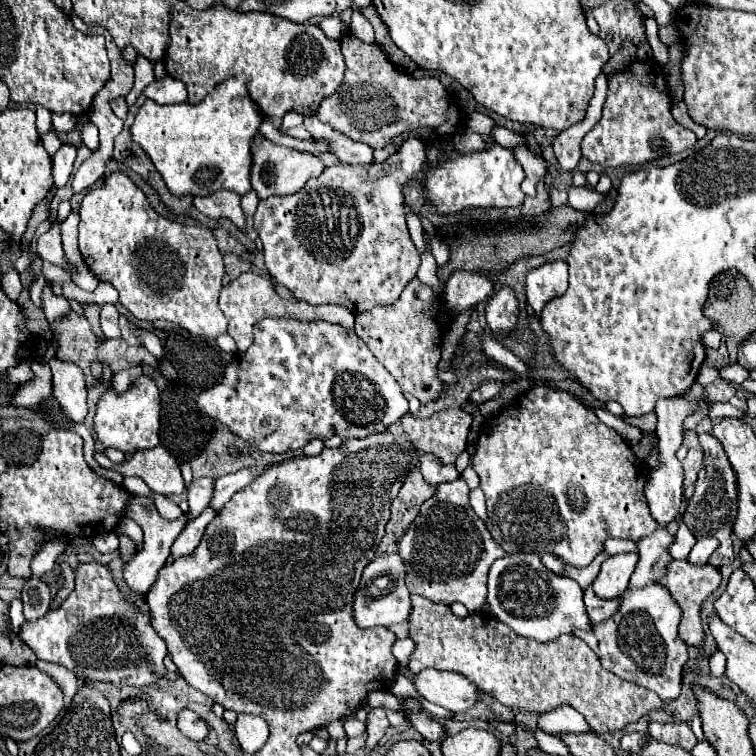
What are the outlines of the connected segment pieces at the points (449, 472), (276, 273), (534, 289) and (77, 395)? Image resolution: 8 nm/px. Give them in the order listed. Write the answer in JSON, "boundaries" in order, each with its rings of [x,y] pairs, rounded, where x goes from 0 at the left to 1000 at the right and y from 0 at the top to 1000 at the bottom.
{"boundaries":[[[[558,603],[558,627],[561,632],[571,640],[571,643],[579,643],[579,640],[587,640],[587,638],[598,638],[603,632],[608,632],[608,627],[603,624],[603,616],[601,614],[582,614],[577,606],[571,603]]],[[[540,183],[532,196],[505,217],[444,217],[431,222],[421,235],[413,235],[386,259],[360,259],[344,265],[336,283],[336,302],[349,323],[352,357],[365,376],[381,381],[394,397],[413,405],[444,402],[466,410],[466,415],[479,415],[495,405],[513,405],[524,399],[556,352],[556,336],[537,302],[537,270],[532,249],[545,230],[556,230],[558,220],[563,217],[563,198],[566,193],[558,183]]],[[[746,344],[725,347],[709,357],[701,357],[696,365],[696,397],[706,407],[712,421],[722,399],[735,392],[743,392],[751,381],[751,352]]],[[[69,474],[63,481],[71,497],[71,526],[77,529],[82,548],[95,558],[111,558],[116,548],[111,492],[98,479],[82,479],[77,474]]]]}

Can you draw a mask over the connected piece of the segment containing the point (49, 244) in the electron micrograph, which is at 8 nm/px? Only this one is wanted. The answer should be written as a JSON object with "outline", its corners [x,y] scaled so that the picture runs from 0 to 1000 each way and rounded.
{"outline":[[[69,296],[69,302],[56,310],[48,320],[48,331],[50,331],[50,339],[58,341],[58,344],[66,344],[69,349],[85,354],[90,361],[97,360],[97,353],[90,351],[87,339],[85,339],[85,331],[82,331],[82,320],[79,320],[79,296]]]}

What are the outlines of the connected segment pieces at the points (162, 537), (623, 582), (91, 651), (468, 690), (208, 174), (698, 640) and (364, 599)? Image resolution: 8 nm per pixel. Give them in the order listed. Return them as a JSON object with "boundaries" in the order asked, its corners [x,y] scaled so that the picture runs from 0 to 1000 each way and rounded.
{"boundaries":[[[[190,680],[190,685],[183,688],[185,698],[190,701],[190,725],[185,733],[177,733],[177,738],[169,741],[161,751],[167,775],[188,788],[206,770],[212,751],[225,735],[228,717],[246,696],[243,683],[238,683],[230,690],[220,690],[220,688],[214,690],[217,693],[206,693],[206,680],[196,680],[196,683]]],[[[812,733],[799,741],[791,765],[786,767],[786,783],[791,791],[817,791],[828,778],[839,757],[844,738],[841,733]]],[[[130,743],[106,746],[101,751],[101,778],[93,788],[77,807],[63,810],[48,823],[34,823],[26,847],[34,849],[53,873],[106,889],[114,899],[146,899],[172,907],[193,907],[212,894],[230,899],[230,892],[217,884],[222,860],[217,847],[204,836],[198,812],[188,812],[169,799],[153,778],[146,754]]],[[[561,884],[553,892],[545,892],[545,905],[558,923],[595,942],[611,942],[627,934],[632,921],[632,913],[619,897],[577,884]]],[[[302,103],[288,111],[265,138],[228,138],[214,140],[201,132],[193,132],[183,146],[177,164],[172,167],[172,183],[180,188],[193,206],[204,214],[214,238],[220,241],[225,257],[230,259],[278,259],[288,251],[304,251],[317,259],[331,254],[331,185],[347,164],[347,151],[333,138],[325,111],[312,103]]],[[[886,741],[884,751],[881,751],[881,759],[876,765],[870,765],[868,772],[884,778],[892,796],[902,807],[902,820],[899,820],[899,828],[897,828],[899,844],[915,857],[929,857],[934,839],[931,839],[931,823],[929,823],[929,815],[926,815],[926,807],[929,807],[931,794],[955,772],[952,754],[939,749],[939,746],[923,749],[923,746],[913,746],[910,741]]],[[[516,730],[511,735],[495,738],[479,757],[479,770],[471,780],[468,791],[468,823],[476,831],[489,828],[516,828],[526,823],[537,823],[545,807],[542,799],[542,783],[534,772],[534,743],[524,730]]]]}

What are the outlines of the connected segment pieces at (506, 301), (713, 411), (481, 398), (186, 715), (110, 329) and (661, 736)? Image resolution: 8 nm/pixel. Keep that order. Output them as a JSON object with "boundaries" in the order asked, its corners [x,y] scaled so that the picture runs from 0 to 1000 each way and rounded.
{"boundaries":[[[[661,381],[643,402],[646,431],[661,444],[672,444],[685,429],[685,397],[675,381]]],[[[944,532],[939,534],[939,542],[937,542],[937,553],[942,556],[950,556],[950,553],[966,552],[966,553],[981,553],[984,545],[979,540],[971,540],[966,537],[963,532],[955,534],[955,532]]],[[[648,503],[648,505],[640,505],[632,516],[627,516],[627,519],[622,521],[622,529],[624,529],[630,537],[635,537],[638,532],[643,532],[643,529],[653,526],[653,524],[664,516],[664,508],[667,508],[667,505],[661,505],[661,503]]],[[[241,939],[241,942],[235,944],[233,960],[235,960],[235,966],[238,966],[246,976],[259,979],[259,981],[262,981],[262,979],[270,979],[272,971],[275,971],[272,955],[270,955],[259,942],[254,942],[254,939]]],[[[138,402],[135,415],[132,415],[132,431],[140,447],[159,447],[159,434],[156,434],[156,410],[151,402]]],[[[860,955],[857,968],[860,968],[860,974],[865,974],[873,981],[899,987],[899,989],[905,989],[910,995],[923,981],[910,958],[870,958],[870,955]]]]}

